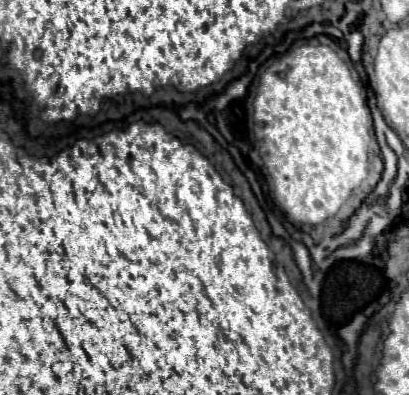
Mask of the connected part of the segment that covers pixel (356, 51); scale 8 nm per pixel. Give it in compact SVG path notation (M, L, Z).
M360 28L346 34L346 46L348 46L348 54L352 62L360 66L360 54L362 54L362 30Z

